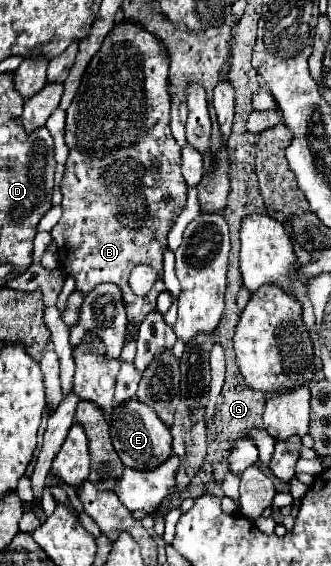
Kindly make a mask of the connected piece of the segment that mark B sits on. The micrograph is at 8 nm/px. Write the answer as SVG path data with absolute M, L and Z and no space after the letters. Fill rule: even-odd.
M124 22L108 34L102 48L88 64L78 94L66 112L64 140L70 148L64 180L60 184L64 214L52 228L60 266L66 276L76 280L76 290L82 292L82 296L104 282L116 284L122 292L128 324L140 326L156 308L156 298L166 286L160 278L150 294L140 298L130 290L128 276L138 264L148 264L162 276L166 236L184 210L188 196L188 186L180 170L180 146L170 132L168 54L164 54L164 46L160 46L150 32L132 22Z

